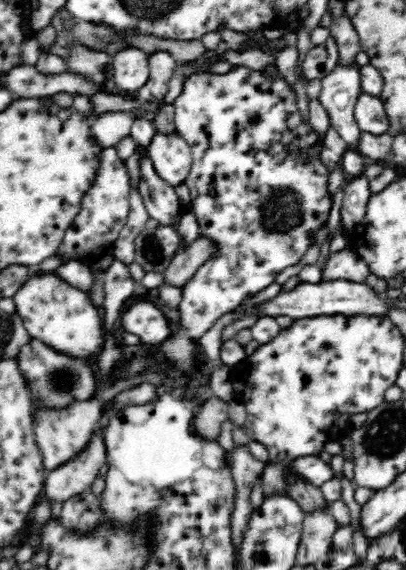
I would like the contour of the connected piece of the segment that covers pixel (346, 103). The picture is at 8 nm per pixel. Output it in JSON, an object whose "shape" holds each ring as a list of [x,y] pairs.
{"shape":[[[355,63],[350,68],[337,66],[335,71],[320,80],[318,103],[329,117],[332,128],[354,149],[360,141],[360,129],[354,117],[354,106],[362,93],[360,66]]]}

